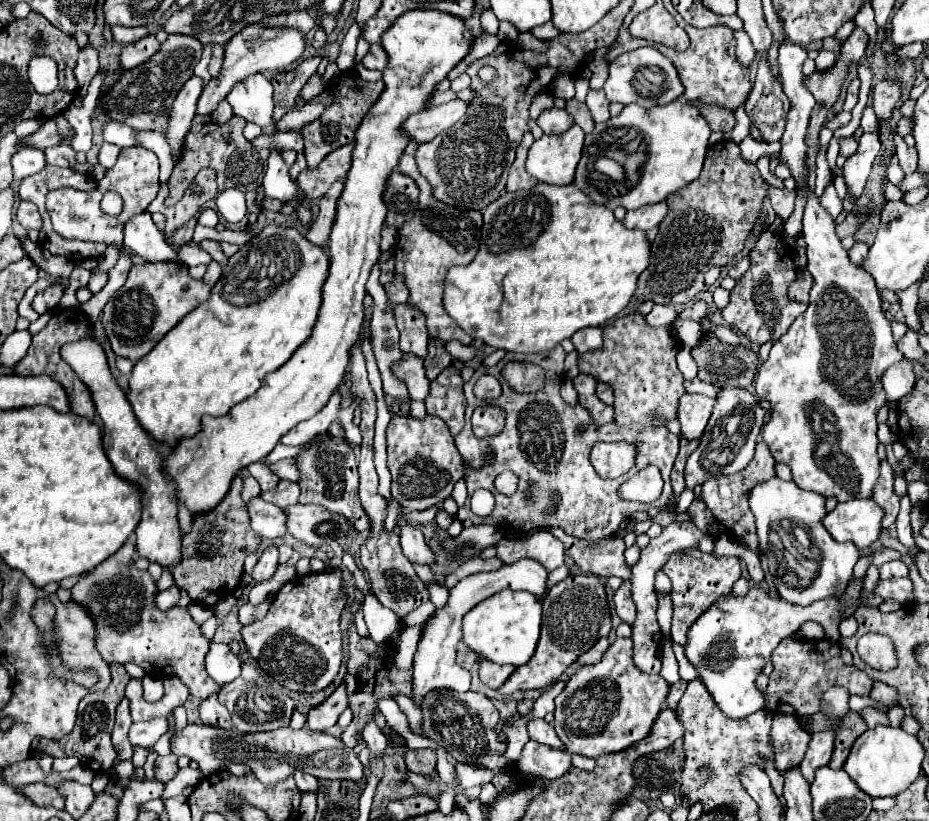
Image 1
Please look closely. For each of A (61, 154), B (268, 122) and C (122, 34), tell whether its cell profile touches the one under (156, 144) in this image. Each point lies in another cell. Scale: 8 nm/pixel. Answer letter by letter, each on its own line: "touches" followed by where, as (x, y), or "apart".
A: apart
B: apart
C: apart

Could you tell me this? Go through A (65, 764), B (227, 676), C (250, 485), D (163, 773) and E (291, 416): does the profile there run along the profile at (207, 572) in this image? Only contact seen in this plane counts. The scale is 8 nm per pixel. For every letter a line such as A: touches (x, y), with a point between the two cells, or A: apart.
A: apart
B: apart
C: touches (241, 489)
D: apart
E: touches (220, 500)

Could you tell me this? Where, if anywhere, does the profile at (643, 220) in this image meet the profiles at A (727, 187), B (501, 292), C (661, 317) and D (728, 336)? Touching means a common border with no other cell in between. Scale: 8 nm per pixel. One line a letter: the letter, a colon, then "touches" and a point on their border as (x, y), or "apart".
A: touches (665, 215)
B: touches (631, 229)
C: apart
D: apart

